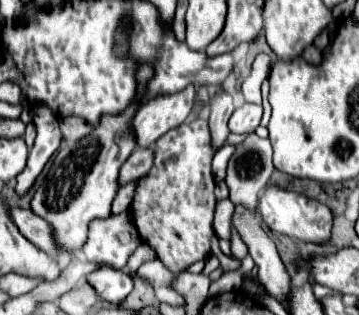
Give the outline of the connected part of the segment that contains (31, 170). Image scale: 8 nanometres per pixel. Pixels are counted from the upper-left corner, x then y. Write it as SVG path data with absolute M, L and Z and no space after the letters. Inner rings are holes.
M36 107L34 109L34 125L36 125L36 143L30 151L26 169L16 179L16 193L24 195L36 181L36 177L42 173L48 159L58 151L62 141L62 131L58 125L58 119L50 113L48 107Z

